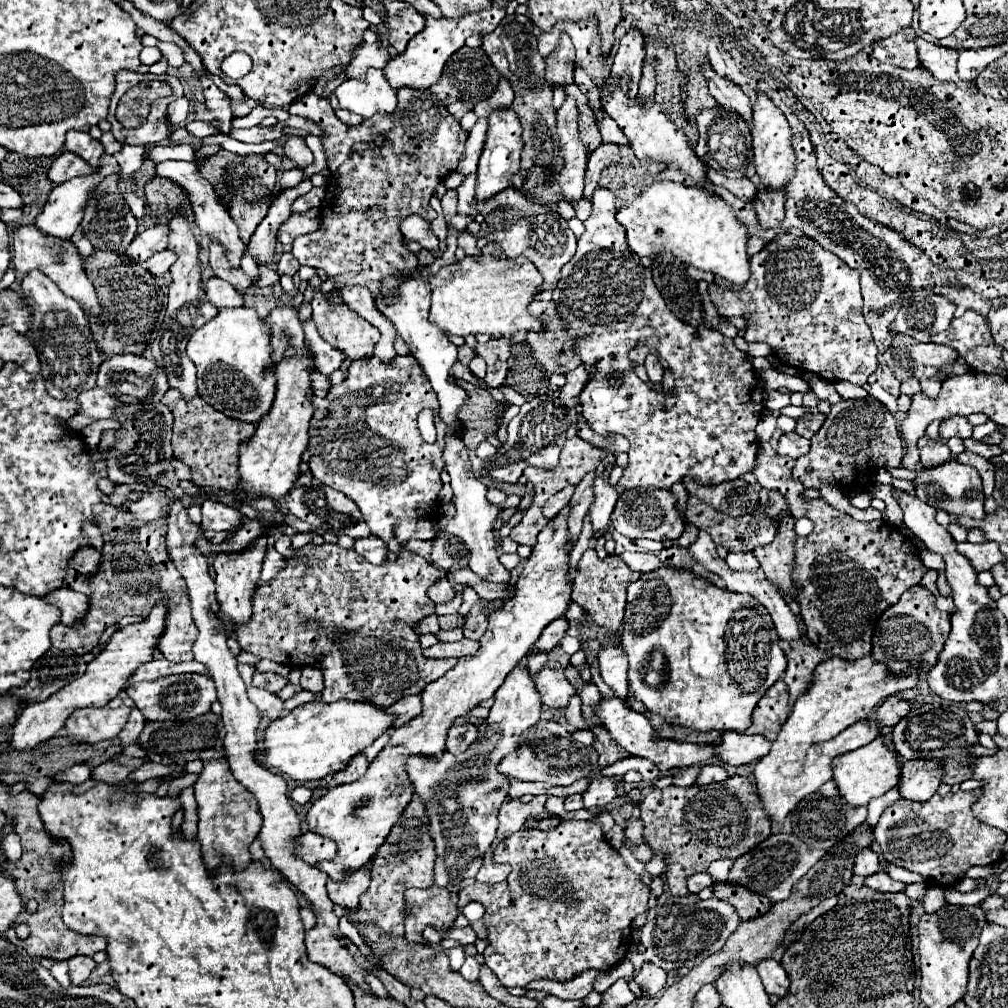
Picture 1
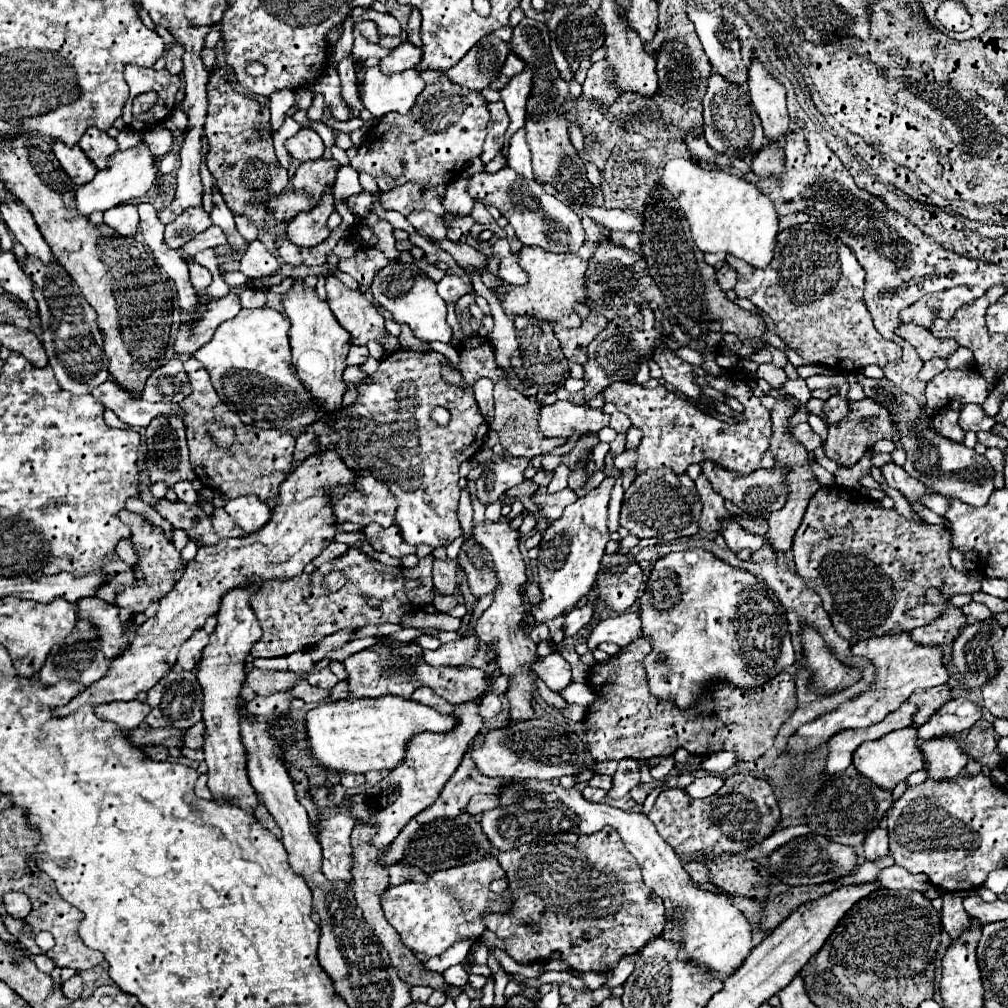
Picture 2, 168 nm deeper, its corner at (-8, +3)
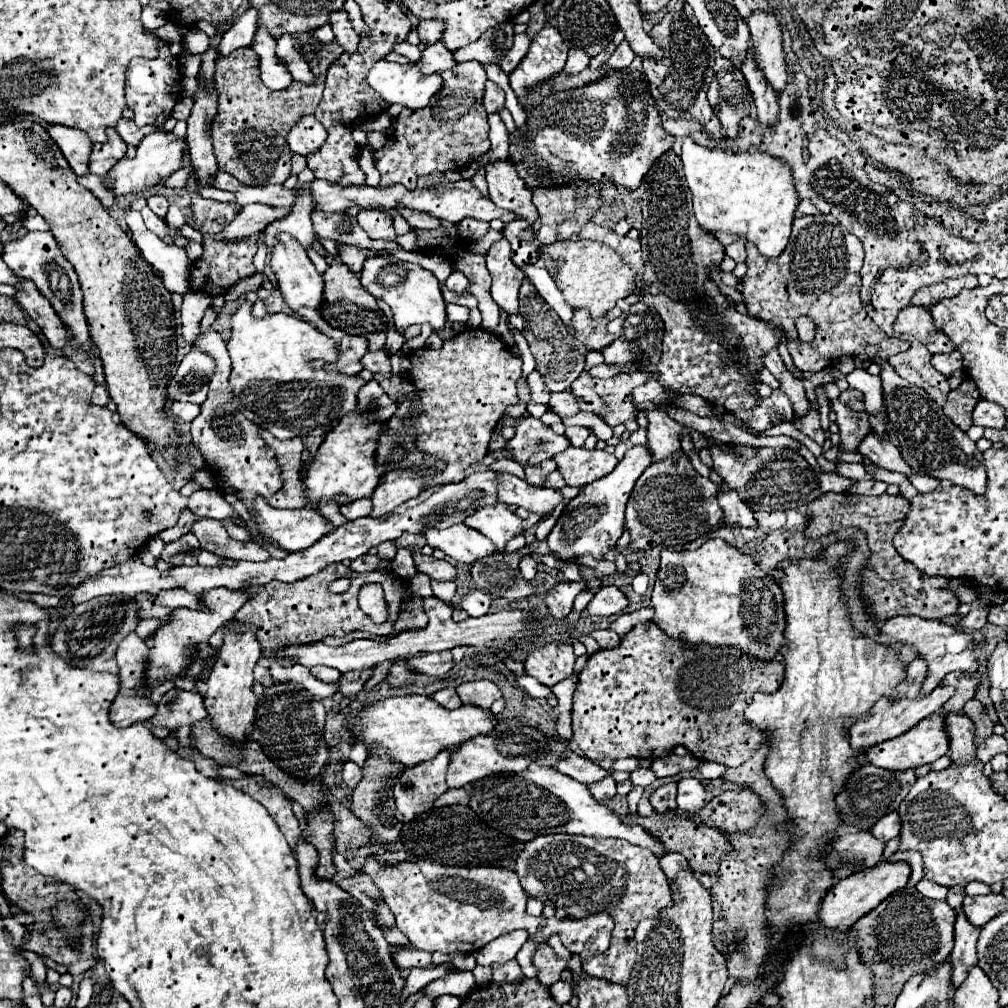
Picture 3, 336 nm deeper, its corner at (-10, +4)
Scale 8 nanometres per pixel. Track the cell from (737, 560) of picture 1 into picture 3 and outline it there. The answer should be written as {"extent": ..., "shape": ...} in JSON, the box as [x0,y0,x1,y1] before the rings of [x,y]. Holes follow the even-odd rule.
{"extent":[717,481,757,527],"shape":[[[721,481],[721,491],[717,495],[717,501],[725,511],[725,519],[723,519],[725,523],[737,523],[741,527],[757,527],[757,521],[749,505],[737,495],[737,491],[727,487],[725,481]]]}

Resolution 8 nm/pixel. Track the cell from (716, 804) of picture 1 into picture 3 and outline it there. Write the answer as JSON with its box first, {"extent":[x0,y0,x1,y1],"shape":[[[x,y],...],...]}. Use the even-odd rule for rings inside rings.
{"extent":[697,789,765,833],"shape":[[[737,789],[723,791],[697,815],[701,823],[717,827],[719,831],[743,833],[757,825],[757,821],[765,815],[765,809],[761,809],[761,799],[755,793],[749,793],[749,789]]]}

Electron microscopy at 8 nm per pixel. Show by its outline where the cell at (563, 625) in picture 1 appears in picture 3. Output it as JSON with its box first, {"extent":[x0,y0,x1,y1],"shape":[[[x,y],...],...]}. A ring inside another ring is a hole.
{"extent":[581,587,629,617],"shape":[[[601,587],[581,615],[583,617],[587,617],[587,615],[605,615],[605,617],[619,615],[627,609],[627,605],[629,605],[629,599],[617,587]]]}

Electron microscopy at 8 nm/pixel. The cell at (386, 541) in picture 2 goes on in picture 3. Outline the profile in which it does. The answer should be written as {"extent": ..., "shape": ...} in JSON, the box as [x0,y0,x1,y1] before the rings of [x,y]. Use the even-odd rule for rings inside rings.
{"extent":[395,533,433,555],"shape":[[[405,533],[405,537],[399,537],[397,541],[395,541],[395,545],[397,547],[407,547],[407,549],[411,549],[411,551],[419,551],[421,549],[421,553],[425,553],[425,555],[431,555],[433,553],[433,549],[427,545],[427,541],[425,541],[425,535],[411,535],[411,533]]]}

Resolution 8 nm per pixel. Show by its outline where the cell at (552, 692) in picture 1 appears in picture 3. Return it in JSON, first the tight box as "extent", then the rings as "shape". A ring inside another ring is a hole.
{"extent":[525,643,575,687],"shape":[[[547,643],[529,653],[525,673],[547,687],[553,687],[573,673],[575,659],[571,643]]]}

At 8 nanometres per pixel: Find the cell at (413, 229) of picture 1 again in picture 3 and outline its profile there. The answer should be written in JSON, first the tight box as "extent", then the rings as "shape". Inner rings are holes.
{"extent":[397,205,439,229],"shape":[[[397,205],[397,209],[401,211],[401,215],[409,221],[409,225],[413,227],[413,229],[437,229],[437,225],[439,225],[439,221],[437,221],[437,217],[433,217],[433,215],[429,215],[429,213],[421,213],[421,211],[413,211],[413,209],[407,209],[405,205]]]}

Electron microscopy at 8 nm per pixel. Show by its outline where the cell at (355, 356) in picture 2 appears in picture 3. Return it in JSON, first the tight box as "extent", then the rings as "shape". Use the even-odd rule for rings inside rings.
{"extent":[363,349,393,377],"shape":[[[385,349],[381,351],[369,351],[363,357],[363,367],[373,371],[373,373],[381,373],[383,377],[393,377],[391,373],[391,363],[389,363],[389,353]]]}

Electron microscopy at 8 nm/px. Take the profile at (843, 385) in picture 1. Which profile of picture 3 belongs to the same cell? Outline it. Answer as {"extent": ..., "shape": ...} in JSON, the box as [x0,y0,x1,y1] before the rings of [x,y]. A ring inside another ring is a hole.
{"extent":[875,357,987,495],"shape":[[[875,357],[875,363],[881,365],[885,407],[889,411],[889,421],[891,427],[895,429],[901,455],[909,463],[909,467],[917,473],[931,475],[939,481],[949,479],[955,485],[967,487],[973,493],[981,495],[987,487],[987,475],[983,453],[977,449],[975,441],[971,441],[965,431],[957,429],[957,425],[953,425],[953,421],[943,413],[943,409],[933,399],[927,397],[923,389],[901,379],[885,359]]]}

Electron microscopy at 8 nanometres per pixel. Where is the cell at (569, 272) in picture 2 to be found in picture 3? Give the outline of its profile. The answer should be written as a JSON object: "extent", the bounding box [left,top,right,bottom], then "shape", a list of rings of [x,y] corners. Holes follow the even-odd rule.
{"extent":[539,241,637,317],"shape":[[[559,241],[547,247],[539,249],[541,255],[551,255],[561,263],[559,275],[557,275],[557,287],[565,295],[565,301],[573,305],[573,309],[589,309],[591,317],[601,317],[609,309],[615,307],[615,303],[631,293],[637,293],[637,271],[629,267],[623,257],[599,241]]]}

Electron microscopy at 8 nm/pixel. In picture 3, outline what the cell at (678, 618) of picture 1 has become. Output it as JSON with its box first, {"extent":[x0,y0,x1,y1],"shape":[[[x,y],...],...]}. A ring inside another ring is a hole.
{"extent":[651,539,785,659],"shape":[[[709,539],[695,551],[661,551],[661,567],[651,595],[651,607],[655,609],[653,621],[673,639],[681,639],[687,645],[731,645],[745,649],[745,653],[759,659],[775,659],[785,643],[785,613],[783,593],[779,585],[757,567],[757,563],[741,553],[737,547],[723,539]]]}

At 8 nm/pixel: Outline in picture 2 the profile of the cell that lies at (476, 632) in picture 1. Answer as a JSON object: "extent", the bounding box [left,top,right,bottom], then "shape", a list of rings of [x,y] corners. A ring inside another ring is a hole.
{"extent":[473,518,539,724],"shape":[[[503,518],[499,522],[481,522],[473,530],[475,540],[485,546],[493,558],[495,564],[495,576],[497,576],[497,588],[493,592],[491,606],[479,616],[475,634],[481,642],[491,644],[495,642],[495,654],[499,654],[499,670],[509,680],[509,688],[505,696],[509,698],[509,724],[531,720],[535,716],[535,708],[531,704],[533,694],[537,690],[537,674],[531,670],[531,666],[539,660],[537,656],[537,644],[529,638],[529,634],[519,634],[515,626],[525,618],[525,604],[521,598],[519,588],[527,582],[525,574],[525,562],[519,552],[519,532],[509,528],[509,520]]]}

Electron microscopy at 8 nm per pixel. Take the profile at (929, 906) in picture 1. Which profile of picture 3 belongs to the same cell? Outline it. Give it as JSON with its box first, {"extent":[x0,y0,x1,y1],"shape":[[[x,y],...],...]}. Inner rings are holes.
{"extent":[951,909,979,989],"shape":[[[961,909],[957,911],[957,925],[955,925],[955,947],[951,953],[951,959],[955,961],[953,965],[953,987],[957,989],[969,975],[971,965],[977,965],[977,953],[975,953],[975,943],[979,937],[979,929],[969,925],[965,921],[965,915]]]}

